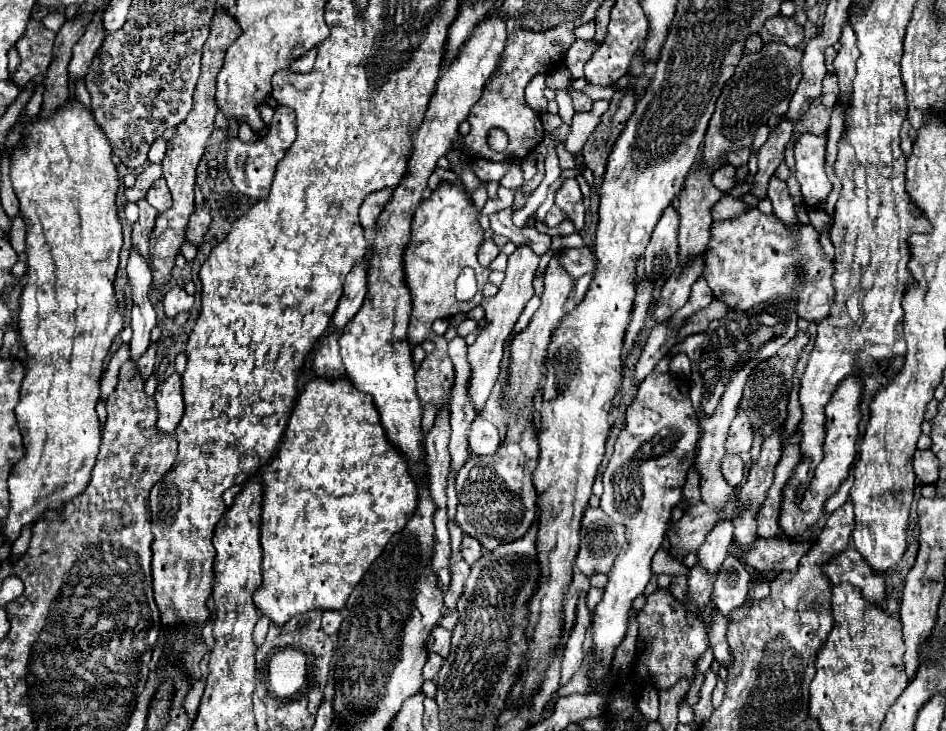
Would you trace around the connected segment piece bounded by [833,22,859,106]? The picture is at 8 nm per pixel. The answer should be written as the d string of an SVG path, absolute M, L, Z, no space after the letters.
M851 22L843 24L843 36L839 38L839 44L841 44L841 50L837 52L833 66L835 66L835 74L839 76L839 90L841 90L843 106L847 106L847 92L851 90L851 82L855 78L855 62L859 58L855 30L851 28Z

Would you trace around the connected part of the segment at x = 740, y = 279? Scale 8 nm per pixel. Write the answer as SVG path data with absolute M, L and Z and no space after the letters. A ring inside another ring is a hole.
M753 208L739 218L713 222L711 230L703 278L711 286L713 296L725 306L747 312L755 304L787 296L795 300L797 316L807 322L819 324L829 314L835 298L831 286L835 262L825 254L811 224L787 228L777 216ZM799 268L803 268L803 274Z

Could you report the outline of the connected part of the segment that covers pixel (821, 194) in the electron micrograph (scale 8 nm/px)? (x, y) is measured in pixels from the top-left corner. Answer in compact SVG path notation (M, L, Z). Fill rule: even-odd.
M801 134L795 142L795 176L807 206L821 204L833 190L833 184L825 174L825 146L827 136L815 134Z

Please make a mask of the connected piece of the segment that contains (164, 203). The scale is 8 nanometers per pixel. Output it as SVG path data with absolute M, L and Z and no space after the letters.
M163 178L155 180L151 184L151 188L147 190L147 202L157 210L157 212L165 212L171 206L171 196L169 196L169 188L165 184Z

